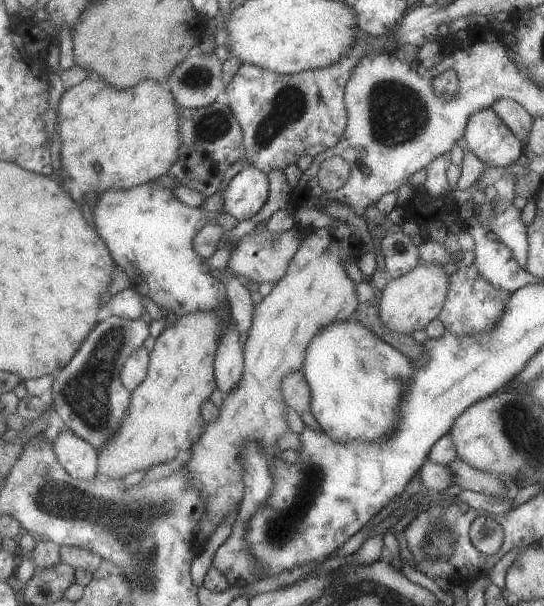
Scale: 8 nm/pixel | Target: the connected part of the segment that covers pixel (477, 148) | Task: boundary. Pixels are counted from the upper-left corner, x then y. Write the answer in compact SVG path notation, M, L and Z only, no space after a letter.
M491 108L470 116L462 142L485 165L503 168L516 164L526 147Z

